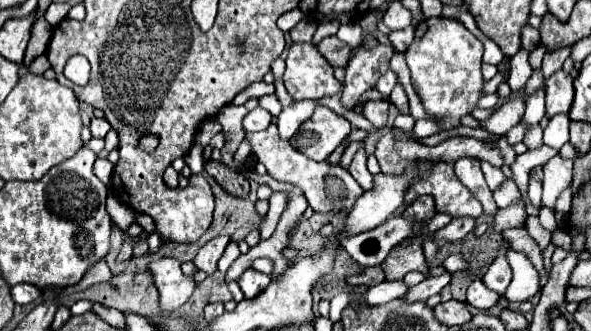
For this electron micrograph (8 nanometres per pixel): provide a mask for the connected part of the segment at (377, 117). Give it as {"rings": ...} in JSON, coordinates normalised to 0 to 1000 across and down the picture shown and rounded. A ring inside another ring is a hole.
{"rings":[[[624,302],[624,308],[614,314],[614,350],[635,387],[648,387],[651,369],[655,369],[655,326],[658,326],[655,302]]]}

